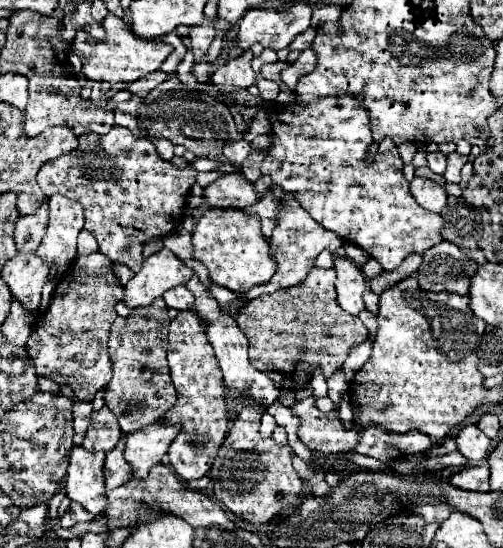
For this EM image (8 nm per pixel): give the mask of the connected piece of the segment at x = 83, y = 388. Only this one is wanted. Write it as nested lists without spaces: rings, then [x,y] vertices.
[[[99,251],[87,256],[78,255],[75,263],[59,277],[49,309],[37,319],[37,323],[33,325],[33,333],[25,345],[37,369],[37,377],[51,379],[57,385],[69,385],[79,401],[91,401],[95,393],[103,389],[111,379],[107,339],[109,339],[109,327],[117,319],[115,305],[121,299],[123,299],[123,285],[111,271],[111,261]]]

